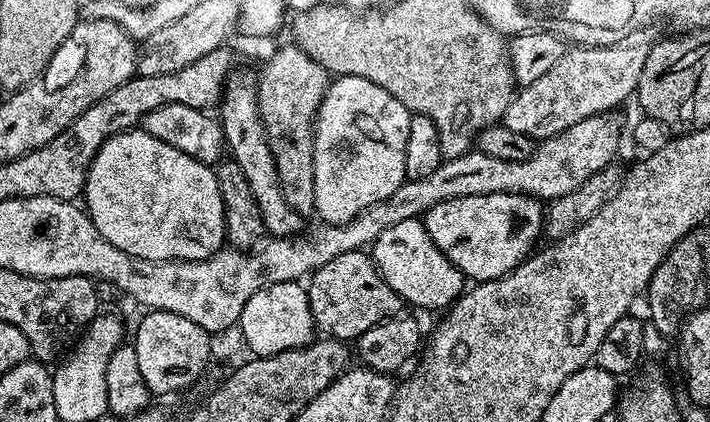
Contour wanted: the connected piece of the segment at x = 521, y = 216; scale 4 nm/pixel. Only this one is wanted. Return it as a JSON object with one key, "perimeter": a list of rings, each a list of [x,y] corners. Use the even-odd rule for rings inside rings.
{"perimeter":[[[511,192],[490,193],[488,196],[454,197],[442,204],[433,204],[424,213],[422,220],[428,229],[432,242],[437,245],[448,260],[463,272],[465,277],[473,281],[499,280],[508,275],[512,269],[529,255],[532,242],[537,232],[542,228],[542,212],[540,216],[539,203],[527,195],[513,195]]]}

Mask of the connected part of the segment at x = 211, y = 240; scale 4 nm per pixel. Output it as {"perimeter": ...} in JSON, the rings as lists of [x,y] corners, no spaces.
{"perimeter":[[[143,130],[119,132],[117,136],[111,136],[96,151],[96,157],[92,159],[92,163],[88,166],[82,200],[85,200],[83,203],[86,205],[87,214],[92,219],[92,225],[98,230],[98,234],[106,242],[110,242],[110,246],[118,246],[118,250],[122,250],[127,256],[136,256],[139,260],[205,260],[206,257],[219,252],[226,244],[224,207],[222,206],[222,194],[215,171],[200,160],[190,158],[190,154],[182,154],[182,150],[174,150],[174,146],[166,146],[166,142],[154,138],[149,132]]]}

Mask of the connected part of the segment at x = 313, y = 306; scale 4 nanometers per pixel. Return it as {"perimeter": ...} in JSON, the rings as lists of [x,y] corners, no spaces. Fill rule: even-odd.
{"perimeter":[[[367,251],[347,252],[338,254],[326,266],[312,273],[307,281],[308,305],[312,311],[312,323],[320,328],[325,337],[335,338],[341,342],[355,341],[363,332],[378,324],[378,314],[382,314],[382,306],[386,310],[388,304],[362,304],[362,294],[374,292],[379,271],[373,264],[373,259]]]}

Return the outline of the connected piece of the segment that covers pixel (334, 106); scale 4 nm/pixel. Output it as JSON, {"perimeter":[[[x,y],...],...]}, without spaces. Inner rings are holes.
{"perimeter":[[[361,76],[335,79],[320,104],[314,125],[314,192],[317,217],[326,224],[345,224],[356,219],[374,202],[388,200],[400,184],[405,183],[406,150],[412,129],[413,113],[382,86]]]}

